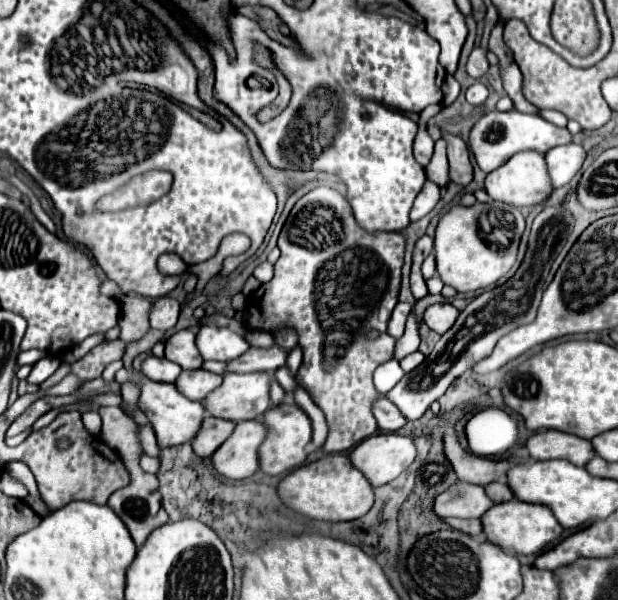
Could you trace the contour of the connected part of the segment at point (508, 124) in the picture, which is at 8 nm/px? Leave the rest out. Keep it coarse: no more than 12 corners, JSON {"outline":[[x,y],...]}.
{"outline":[[514,109],[482,115],[468,145],[484,173],[546,153],[568,129]]}

